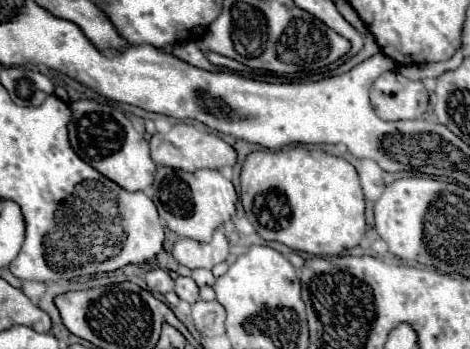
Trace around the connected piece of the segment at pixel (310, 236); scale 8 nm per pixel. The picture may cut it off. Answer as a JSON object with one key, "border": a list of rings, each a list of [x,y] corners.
{"border":[[[290,147],[280,151],[254,151],[246,157],[240,175],[240,199],[248,221],[254,225],[256,233],[266,241],[278,241],[290,249],[304,251],[318,257],[340,255],[346,249],[360,245],[366,233],[364,221],[364,195],[358,181],[356,169],[324,151],[308,151],[304,147]]]}

